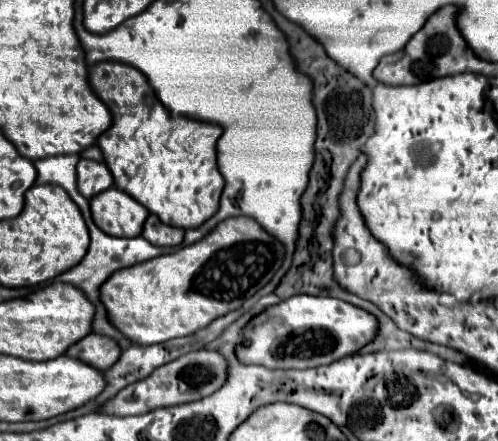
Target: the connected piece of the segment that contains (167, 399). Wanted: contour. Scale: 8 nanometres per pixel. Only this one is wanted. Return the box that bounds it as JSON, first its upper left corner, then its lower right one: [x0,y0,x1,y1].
[100,349,228,415]

